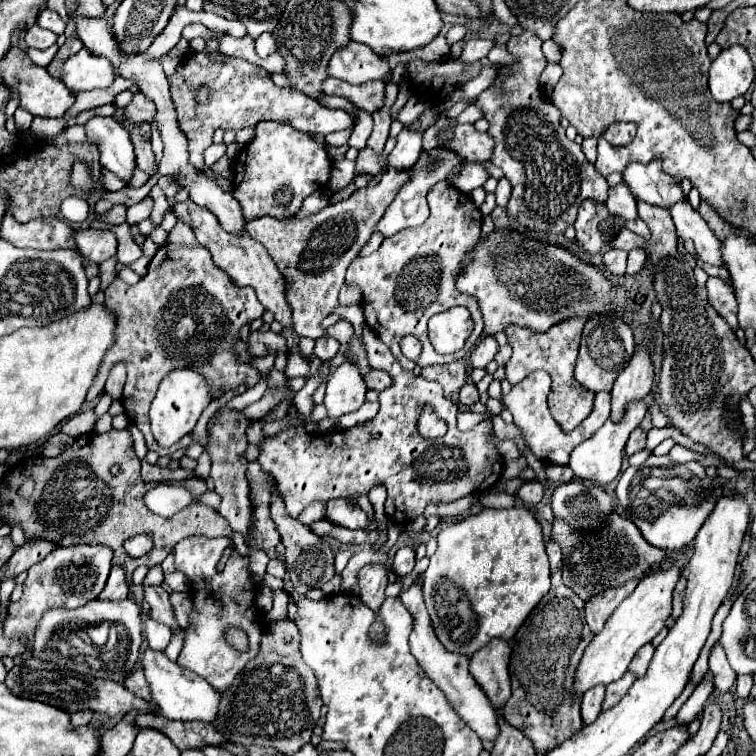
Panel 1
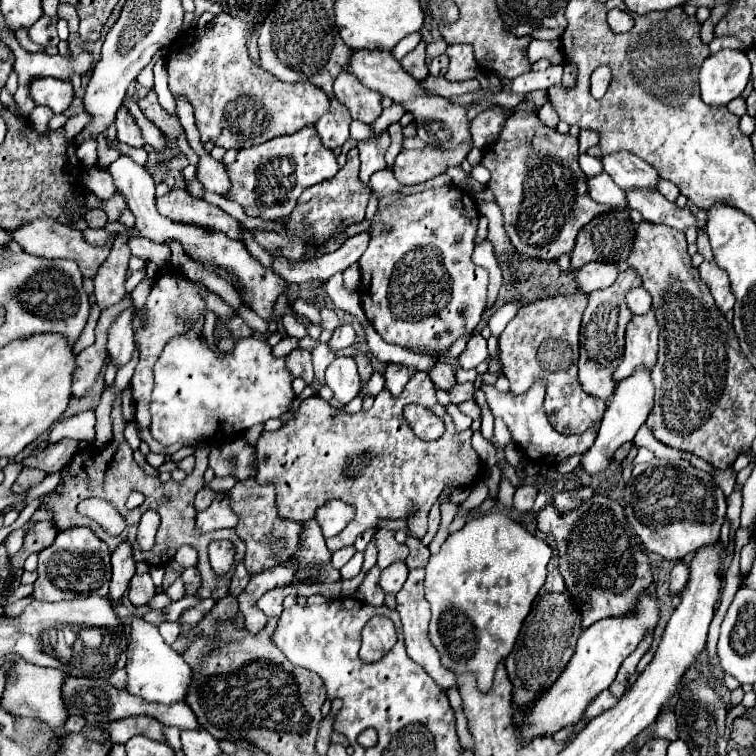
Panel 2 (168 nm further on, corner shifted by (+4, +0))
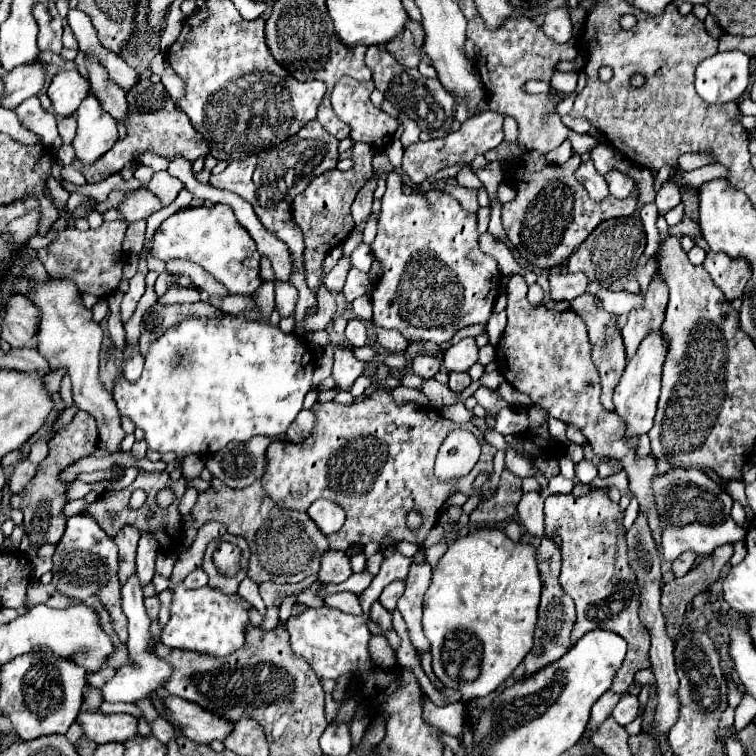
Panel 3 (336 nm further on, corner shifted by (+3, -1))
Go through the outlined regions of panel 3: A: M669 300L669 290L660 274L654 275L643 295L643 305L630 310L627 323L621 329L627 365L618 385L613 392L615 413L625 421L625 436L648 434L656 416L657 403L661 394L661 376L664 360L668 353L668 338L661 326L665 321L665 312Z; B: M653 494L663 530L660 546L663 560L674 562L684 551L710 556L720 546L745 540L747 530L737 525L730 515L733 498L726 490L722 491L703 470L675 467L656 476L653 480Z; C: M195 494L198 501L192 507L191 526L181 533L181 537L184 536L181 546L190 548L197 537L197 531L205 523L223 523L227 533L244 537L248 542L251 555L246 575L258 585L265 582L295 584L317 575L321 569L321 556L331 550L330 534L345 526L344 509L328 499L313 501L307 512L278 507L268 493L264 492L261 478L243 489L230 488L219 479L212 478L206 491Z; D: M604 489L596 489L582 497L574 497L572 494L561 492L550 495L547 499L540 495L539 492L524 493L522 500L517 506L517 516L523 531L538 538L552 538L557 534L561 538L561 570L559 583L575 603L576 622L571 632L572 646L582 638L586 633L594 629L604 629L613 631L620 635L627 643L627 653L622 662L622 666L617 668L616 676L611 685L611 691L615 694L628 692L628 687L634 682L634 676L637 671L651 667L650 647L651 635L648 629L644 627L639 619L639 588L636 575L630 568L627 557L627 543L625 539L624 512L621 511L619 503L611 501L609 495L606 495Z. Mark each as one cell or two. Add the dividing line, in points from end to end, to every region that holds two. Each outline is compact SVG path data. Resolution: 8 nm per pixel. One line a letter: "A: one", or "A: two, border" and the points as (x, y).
A: two, border (660, 328), (651, 330), (640, 341), (635, 352), (627, 360)
B: one
C: two, border (307, 512), (311, 520), (328, 536)
D: two, border (545, 499), (543, 506), (544, 531), (547, 535)

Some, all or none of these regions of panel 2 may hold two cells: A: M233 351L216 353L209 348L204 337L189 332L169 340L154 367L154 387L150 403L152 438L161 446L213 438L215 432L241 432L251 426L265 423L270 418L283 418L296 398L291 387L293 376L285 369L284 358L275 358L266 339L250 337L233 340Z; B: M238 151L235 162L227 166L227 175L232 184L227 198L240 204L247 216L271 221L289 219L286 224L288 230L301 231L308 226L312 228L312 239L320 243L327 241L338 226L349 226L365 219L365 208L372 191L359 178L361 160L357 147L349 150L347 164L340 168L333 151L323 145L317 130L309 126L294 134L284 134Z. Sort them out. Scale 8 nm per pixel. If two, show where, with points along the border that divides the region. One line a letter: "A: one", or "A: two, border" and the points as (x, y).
A: one
B: two, border (340, 169), (330, 178), (318, 181), (308, 187), (296, 199), (296, 204), (288, 218)

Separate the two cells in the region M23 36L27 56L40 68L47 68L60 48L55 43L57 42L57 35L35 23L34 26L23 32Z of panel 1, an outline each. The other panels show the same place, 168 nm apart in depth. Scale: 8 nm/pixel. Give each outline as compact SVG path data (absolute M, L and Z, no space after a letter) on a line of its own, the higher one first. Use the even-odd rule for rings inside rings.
M37 23L31 28L27 28L23 32L25 48L32 47L38 50L45 50L57 42L57 35L51 30L46 30L42 26L38 26Z
M53 44L53 46L50 46L49 48L46 48L45 50L38 50L32 47L26 48L27 56L29 56L34 62L34 64L37 64L37 66L40 66L40 68L47 68L50 62L54 59L54 57L57 54L57 51L59 50L59 46L57 44Z

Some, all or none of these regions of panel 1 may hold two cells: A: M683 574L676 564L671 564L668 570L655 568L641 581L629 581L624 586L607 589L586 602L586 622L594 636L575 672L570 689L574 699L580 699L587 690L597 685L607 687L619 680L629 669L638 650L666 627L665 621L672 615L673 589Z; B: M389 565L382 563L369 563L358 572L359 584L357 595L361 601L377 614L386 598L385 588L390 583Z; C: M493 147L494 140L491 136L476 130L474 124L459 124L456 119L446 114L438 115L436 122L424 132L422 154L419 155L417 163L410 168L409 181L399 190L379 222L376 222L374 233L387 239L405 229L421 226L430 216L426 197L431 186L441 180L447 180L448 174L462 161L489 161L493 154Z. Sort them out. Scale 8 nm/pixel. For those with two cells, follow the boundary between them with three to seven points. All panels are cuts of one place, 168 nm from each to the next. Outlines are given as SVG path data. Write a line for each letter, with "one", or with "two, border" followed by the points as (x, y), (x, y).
A: two, border (638, 581), (635, 587), (608, 616), (600, 630), (594, 633)
B: one
C: two, border (422, 151), (434, 148), (448, 149), (462, 160)

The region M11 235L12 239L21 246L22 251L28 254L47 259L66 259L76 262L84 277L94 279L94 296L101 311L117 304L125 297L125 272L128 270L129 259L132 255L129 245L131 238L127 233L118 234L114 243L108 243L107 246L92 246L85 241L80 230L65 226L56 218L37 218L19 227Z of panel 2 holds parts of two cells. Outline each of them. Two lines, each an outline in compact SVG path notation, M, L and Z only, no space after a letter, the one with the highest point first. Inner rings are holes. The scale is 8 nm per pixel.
M37 218L19 227L19 229L13 231L11 235L12 239L21 246L22 251L47 259L72 260L76 262L79 271L84 277L92 279L98 274L99 266L101 266L103 261L109 256L112 247L112 243L108 243L107 246L103 247L92 246L85 241L80 230L65 226L65 224L58 222L56 218Z
M127 233L118 234L118 238L112 243L109 256L99 266L98 274L94 276L94 296L101 311L117 304L125 297L125 272L128 270L132 255L130 239Z

